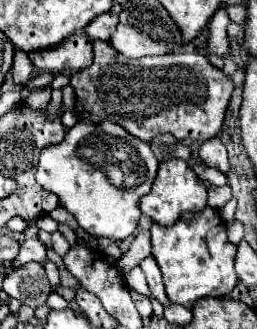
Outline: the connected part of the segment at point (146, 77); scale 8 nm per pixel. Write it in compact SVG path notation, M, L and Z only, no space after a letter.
M92 42L94 44L94 64L86 70L78 70L70 78L70 86L76 92L74 114L78 120L90 120L100 124L102 120L112 120L120 124L128 134L142 142L152 142L160 134L172 134L178 140L210 140L214 138L224 122L224 112L232 94L230 78L214 68L206 56L198 52L180 52L166 56L144 56L138 60L120 56L110 42Z

